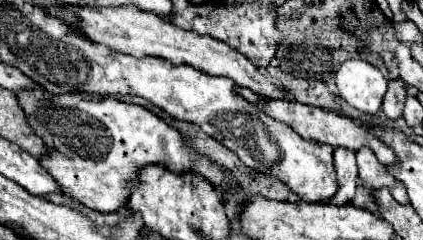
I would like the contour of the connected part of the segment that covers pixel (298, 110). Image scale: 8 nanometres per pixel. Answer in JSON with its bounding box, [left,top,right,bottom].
[235,85,397,165]

